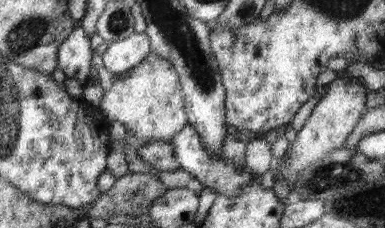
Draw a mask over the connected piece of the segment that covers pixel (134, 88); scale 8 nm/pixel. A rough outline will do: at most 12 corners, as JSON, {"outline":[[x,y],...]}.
{"outline":[[154,54],[99,108],[147,141],[190,122],[178,71]]}

